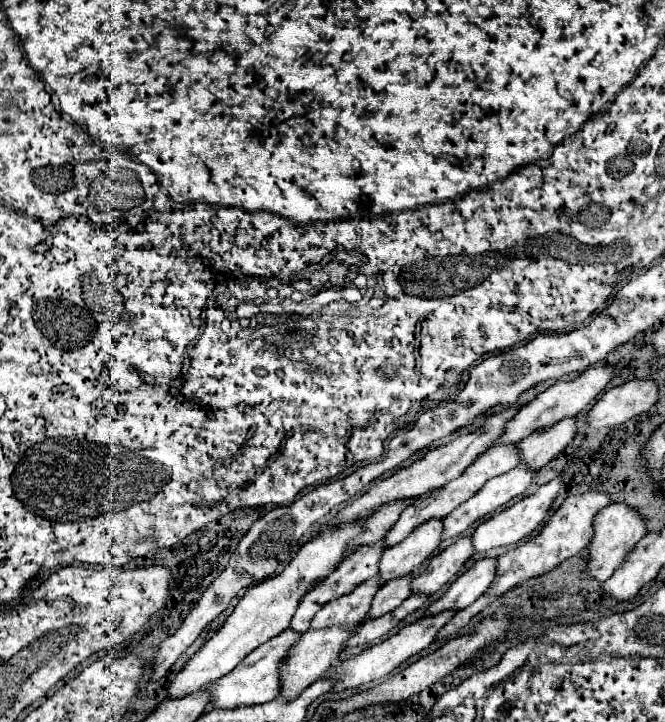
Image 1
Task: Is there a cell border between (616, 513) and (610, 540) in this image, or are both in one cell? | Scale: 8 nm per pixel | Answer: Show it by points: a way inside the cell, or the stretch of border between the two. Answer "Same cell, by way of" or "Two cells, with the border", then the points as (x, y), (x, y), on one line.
Same cell, by way of (620, 528)

